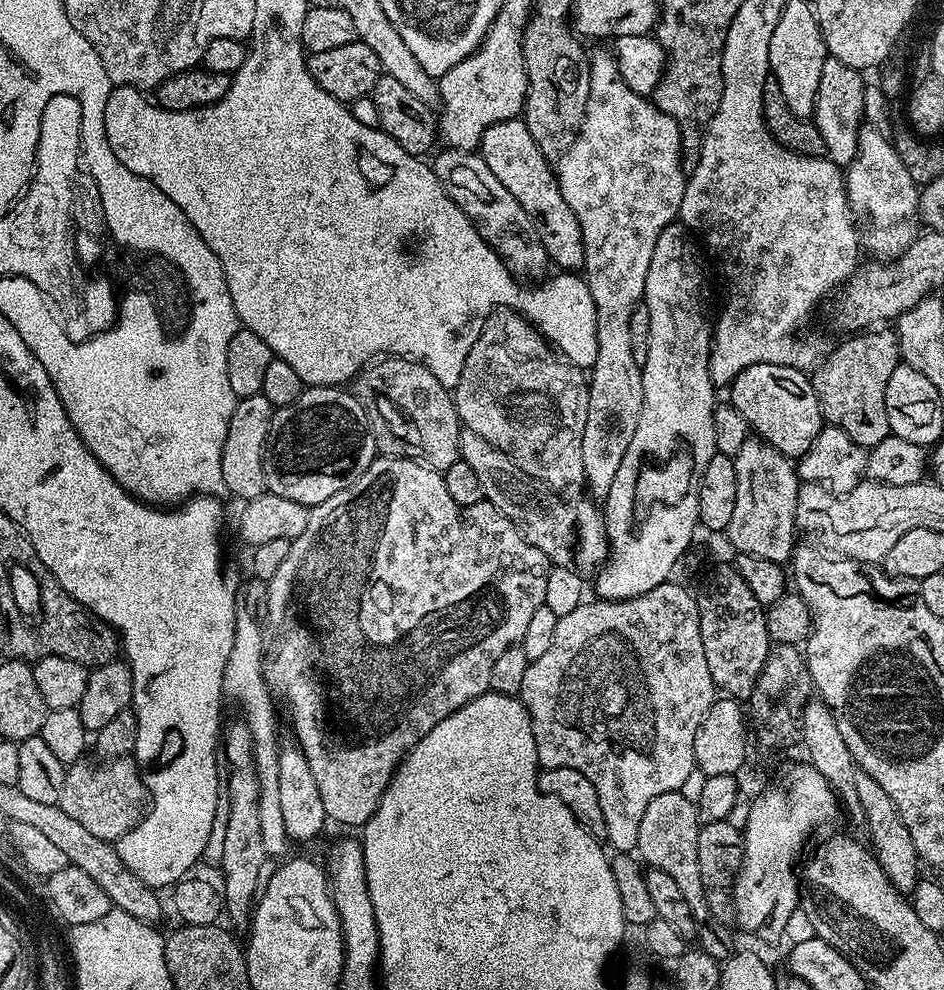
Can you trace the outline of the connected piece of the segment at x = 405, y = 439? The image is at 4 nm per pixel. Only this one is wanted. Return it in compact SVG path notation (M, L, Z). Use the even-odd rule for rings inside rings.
M380 358L356 373L350 384L351 391L363 406L376 439L377 453L385 456L404 456L407 460L419 460L443 474L460 459L460 434L462 425L456 413L453 393L430 374L430 370L411 358Z

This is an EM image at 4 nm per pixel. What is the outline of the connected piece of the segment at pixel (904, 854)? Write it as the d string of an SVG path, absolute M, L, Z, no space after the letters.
M857 771L854 783L858 789L858 802L862 802L862 810L866 813L864 828L872 839L870 848L876 861L899 892L911 894L922 878L922 861L916 852L914 838L910 838L910 830L906 830L906 822L902 822L902 814L898 814L898 806L894 806L894 798L890 798L890 794L886 794L886 790L882 790L882 786L865 772Z

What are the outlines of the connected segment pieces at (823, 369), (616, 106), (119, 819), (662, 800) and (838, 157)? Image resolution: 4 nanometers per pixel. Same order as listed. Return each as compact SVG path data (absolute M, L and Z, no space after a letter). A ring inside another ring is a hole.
M864 330L849 335L816 365L810 379L820 403L820 412L831 427L846 430L854 442L872 449L890 435L886 418L886 385L890 374L901 364L900 343L895 331Z
M600 52L597 56L593 55L590 60L590 98L586 98L586 114L580 127L580 134L575 142L562 154L558 161L558 179L562 198L570 202L570 210L578 218L582 226L582 242L584 243L584 267L582 275L590 286L590 298L594 298L594 310L598 314L598 358L594 366L590 369L590 379L588 380L588 417L586 418L586 430L582 434L582 466L584 467L584 479L587 487L592 487L591 499L602 502L610 494L610 486L614 486L614 474L618 474L618 465L622 463L622 454L630 446L630 438L634 438L634 430L638 430L638 414L642 414L642 374L641 365L634 362L634 353L630 350L630 314L643 301L644 287L646 286L646 274L650 270L650 257L654 255L654 245L658 242L658 234L666 225L673 223L679 217L680 207L682 206L682 194L686 183L686 172L682 167L682 157L680 155L680 127L670 114L666 114L647 96L634 94L630 86L620 77L620 68L616 64L615 55Z
M132 758L104 760L95 768L92 764L77 762L64 773L59 806L81 826L86 826L94 838L109 842L121 840L130 829L144 819L150 800L148 787L144 785L141 769Z
M666 791L658 795L646 806L642 816L642 823L638 828L637 853L639 857L651 868L665 871L674 879L685 895L697 923L711 919L707 898L707 887L701 872L698 870L698 834L701 823L694 802L676 791Z
M833 56L822 62L822 79L818 81L814 123L818 134L822 134L822 142L826 142L827 159L841 166L846 166L856 157L860 129L865 123L863 92L866 80L860 76L863 76L861 69L846 66L846 62Z

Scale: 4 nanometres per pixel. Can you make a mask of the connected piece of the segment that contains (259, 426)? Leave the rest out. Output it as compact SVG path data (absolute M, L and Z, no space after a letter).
M242 396L234 406L234 418L230 418L230 430L222 446L222 482L225 489L247 502L263 496L268 491L264 469L264 447L273 414L272 403L265 396Z

